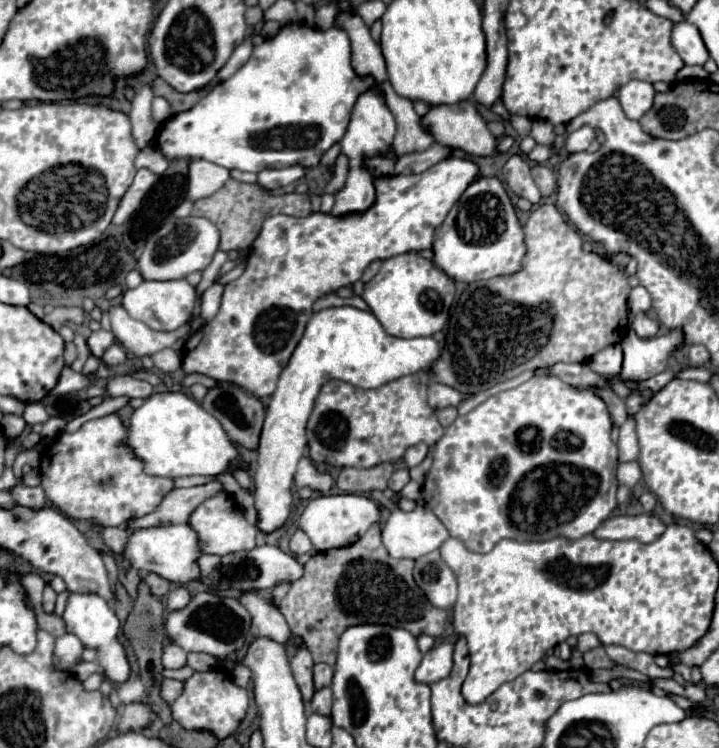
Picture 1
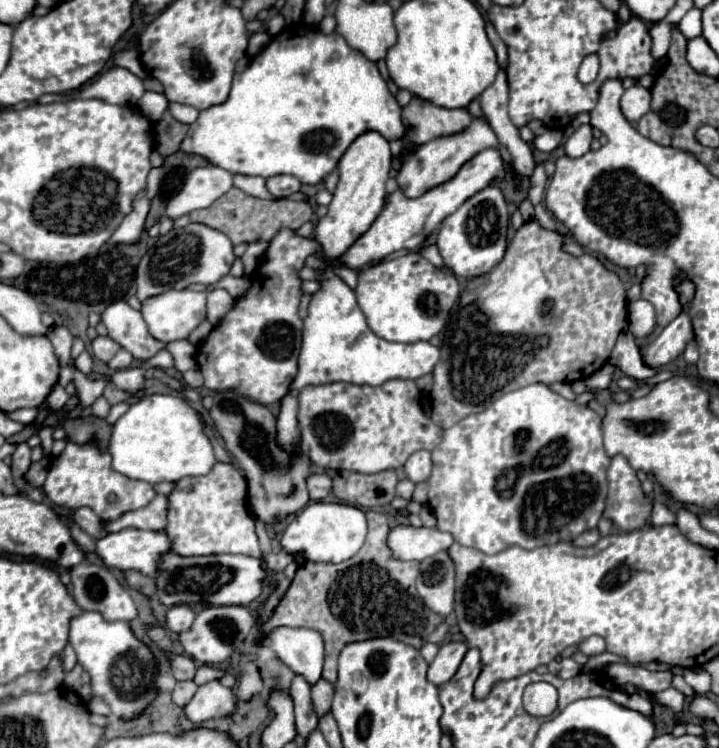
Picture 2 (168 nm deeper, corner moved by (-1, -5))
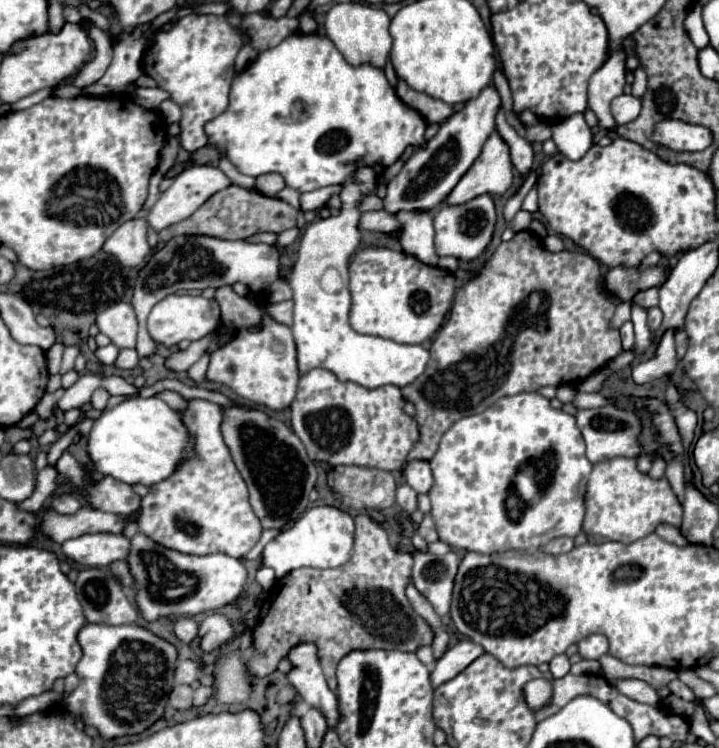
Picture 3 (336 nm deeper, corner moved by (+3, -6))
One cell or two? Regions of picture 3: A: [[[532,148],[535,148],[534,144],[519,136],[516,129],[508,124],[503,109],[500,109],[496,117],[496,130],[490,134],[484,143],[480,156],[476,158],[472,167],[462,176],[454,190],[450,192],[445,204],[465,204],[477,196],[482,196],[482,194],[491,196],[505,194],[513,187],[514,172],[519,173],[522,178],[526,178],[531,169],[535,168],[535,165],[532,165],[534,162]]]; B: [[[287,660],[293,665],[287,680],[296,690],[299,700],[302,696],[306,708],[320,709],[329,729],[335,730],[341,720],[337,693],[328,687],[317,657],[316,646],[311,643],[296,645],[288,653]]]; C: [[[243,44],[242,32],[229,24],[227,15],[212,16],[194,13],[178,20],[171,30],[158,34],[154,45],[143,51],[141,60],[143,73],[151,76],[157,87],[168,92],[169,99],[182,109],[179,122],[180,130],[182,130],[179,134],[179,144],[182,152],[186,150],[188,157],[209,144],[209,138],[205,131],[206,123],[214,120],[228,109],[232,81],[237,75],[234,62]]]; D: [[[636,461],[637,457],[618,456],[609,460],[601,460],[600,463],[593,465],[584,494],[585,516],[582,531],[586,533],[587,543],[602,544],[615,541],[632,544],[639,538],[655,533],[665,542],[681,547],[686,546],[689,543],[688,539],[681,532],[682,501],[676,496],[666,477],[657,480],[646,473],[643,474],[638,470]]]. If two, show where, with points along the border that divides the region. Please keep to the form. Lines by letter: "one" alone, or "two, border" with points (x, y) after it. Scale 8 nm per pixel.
A: two, border (496, 129), (508, 147), (514, 171)
B: one
C: one
D: two, border (680, 529), (667, 523), (660, 523), (655, 528), (655, 532)

